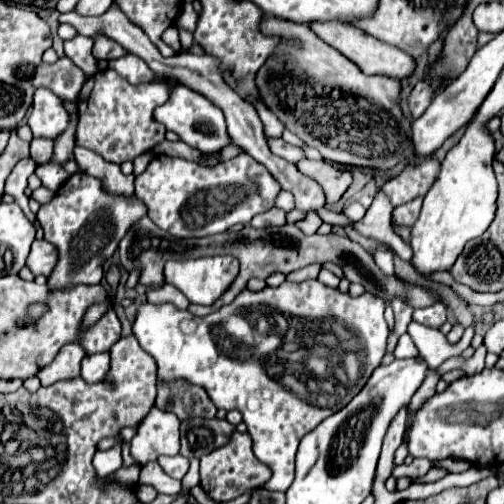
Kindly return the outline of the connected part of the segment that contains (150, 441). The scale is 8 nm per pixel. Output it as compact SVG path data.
M152 407L144 421L138 425L138 433L130 441L132 457L146 465L160 455L176 455L180 449L180 421L174 413L166 413Z

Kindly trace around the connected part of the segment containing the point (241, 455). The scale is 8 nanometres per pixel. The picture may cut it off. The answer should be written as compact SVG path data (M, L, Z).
M234 431L234 437L230 439L228 445L224 445L222 449L216 449L200 459L200 487L216 503L232 501L232 499L240 497L242 493L248 493L254 487L264 485L270 477L272 477L272 469L254 457L248 433Z

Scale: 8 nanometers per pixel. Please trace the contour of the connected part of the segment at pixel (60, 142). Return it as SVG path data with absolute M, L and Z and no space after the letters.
M71 113L70 118L71 122L68 129L58 139L54 139L54 157L50 163L64 163L74 155L74 134L78 123L77 113Z

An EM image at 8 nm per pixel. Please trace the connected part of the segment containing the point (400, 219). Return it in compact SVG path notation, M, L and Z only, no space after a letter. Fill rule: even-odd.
M417 197L404 205L396 207L392 212L392 218L394 217L394 221L398 225L411 227L419 217L422 203L423 197Z

